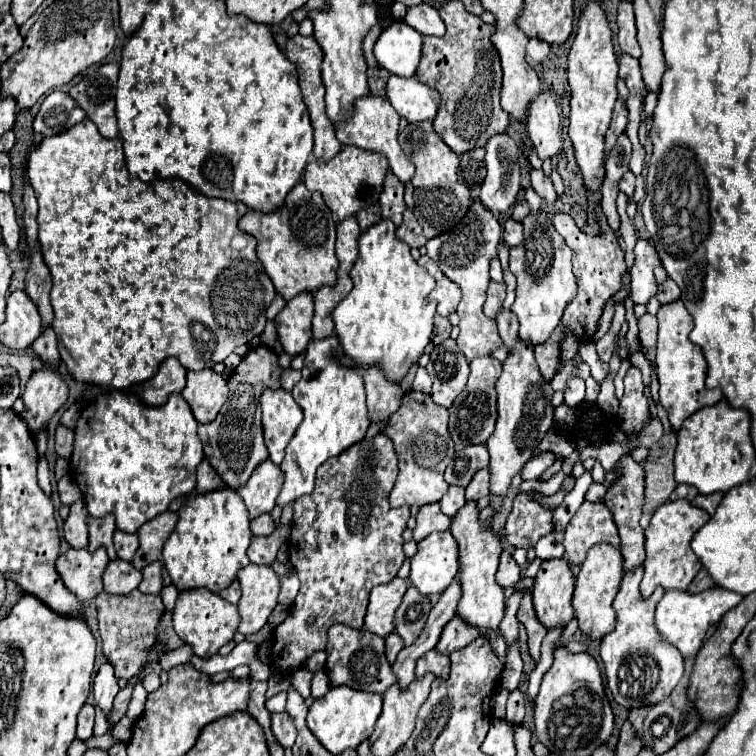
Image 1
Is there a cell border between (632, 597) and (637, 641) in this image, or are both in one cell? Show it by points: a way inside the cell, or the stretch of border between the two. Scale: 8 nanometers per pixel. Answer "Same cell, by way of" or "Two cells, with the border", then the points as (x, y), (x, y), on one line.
Same cell, by way of (639, 619)

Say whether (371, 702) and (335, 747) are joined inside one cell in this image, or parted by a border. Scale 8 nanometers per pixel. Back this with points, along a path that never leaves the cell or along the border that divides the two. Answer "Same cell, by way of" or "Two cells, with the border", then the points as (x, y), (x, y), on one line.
Same cell, by way of (354, 722)

